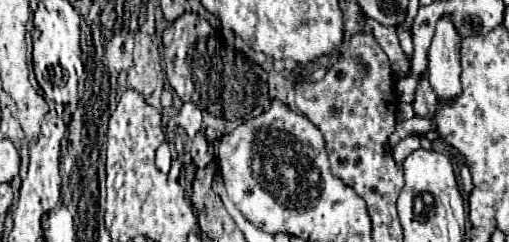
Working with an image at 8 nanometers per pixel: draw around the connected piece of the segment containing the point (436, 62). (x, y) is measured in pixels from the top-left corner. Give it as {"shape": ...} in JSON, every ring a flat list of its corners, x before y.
{"shape":[[441,18,429,52,429,84,437,100,457,100,461,94,461,56,459,56,459,34,449,18]]}

